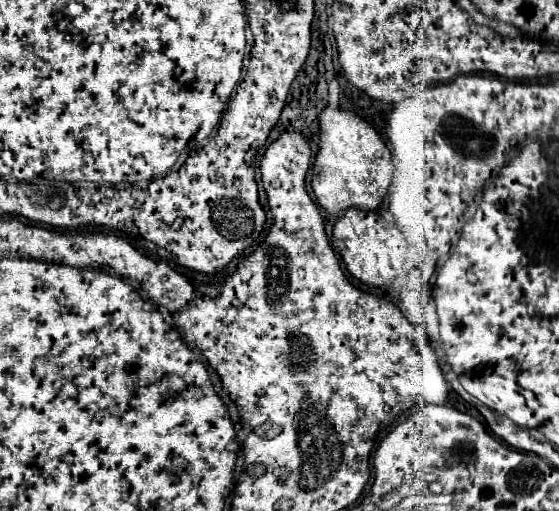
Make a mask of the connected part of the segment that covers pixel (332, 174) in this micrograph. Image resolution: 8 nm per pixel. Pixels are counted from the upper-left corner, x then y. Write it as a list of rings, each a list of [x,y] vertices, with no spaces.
[[[325,107],[319,113],[321,145],[313,167],[313,193],[317,205],[327,213],[341,217],[347,209],[377,211],[393,177],[393,163],[389,149],[379,133],[351,111]]]

